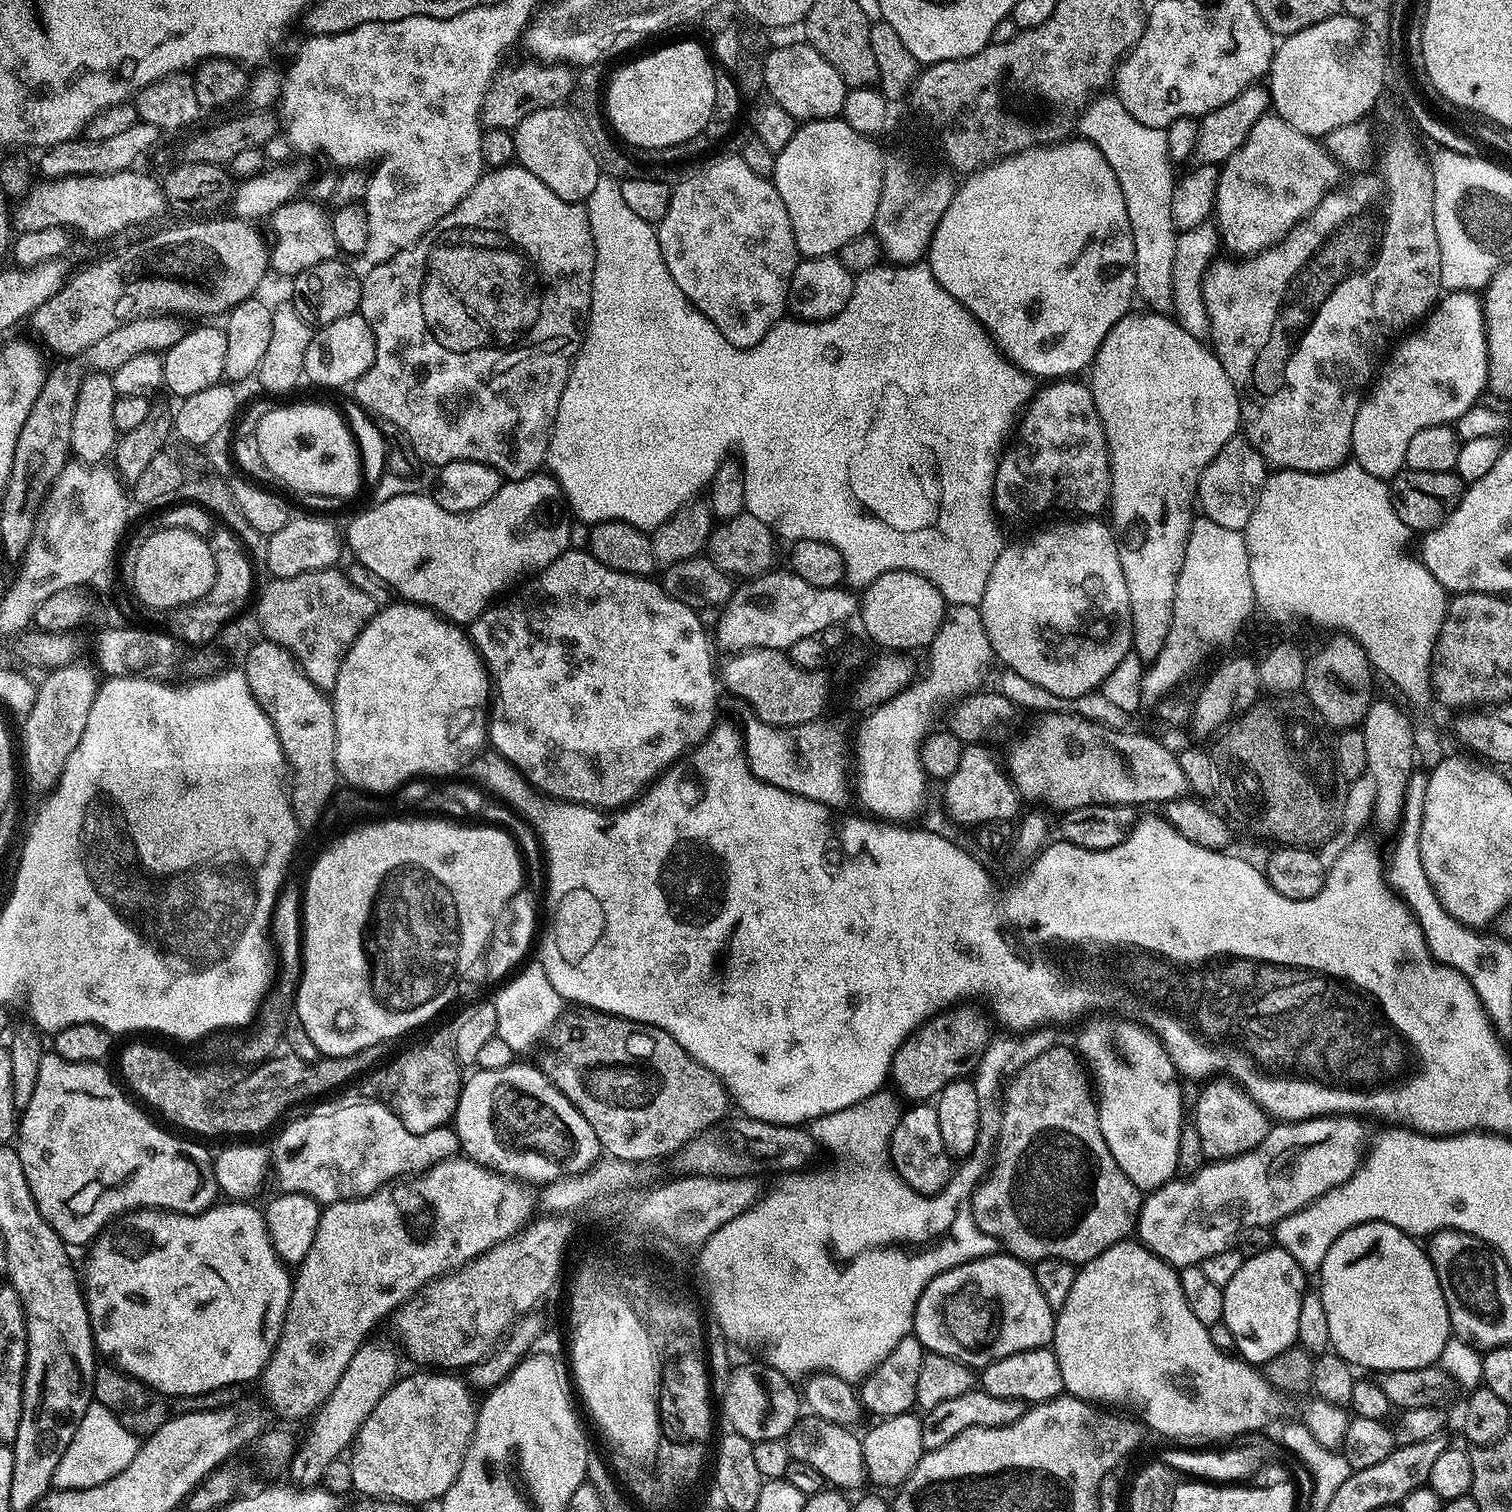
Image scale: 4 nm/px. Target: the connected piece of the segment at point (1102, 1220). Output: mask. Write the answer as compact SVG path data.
M1055 1046L1047 1049L1035 1057L1033 1061L1030 1061L1028 1065L1022 1066L1007 1081L1002 1092L1002 1103L999 1105L1001 1133L998 1134L996 1151L992 1156L992 1163L986 1175L976 1185L976 1192L972 1195L972 1217L978 1226L978 1230L982 1230L982 1234L988 1234L990 1238L994 1238L997 1245L1007 1255L1015 1256L1016 1259L1025 1262L1035 1262L1046 1258L1062 1258L1077 1266L1085 1264L1094 1258L1098 1258L1098 1254L1102 1254L1102 1250L1129 1239L1133 1235L1137 1220L1140 1218L1141 1189L1136 1188L1134 1182L1130 1182L1130 1178L1126 1178L1126 1174L1122 1174L1118 1162L1114 1162L1114 1154L1110 1154L1110 1146L1106 1146L1106 1138L1102 1138L1098 1100L1094 1095L1089 1073L1086 1071L1081 1057L1071 1047L1068 1048Z

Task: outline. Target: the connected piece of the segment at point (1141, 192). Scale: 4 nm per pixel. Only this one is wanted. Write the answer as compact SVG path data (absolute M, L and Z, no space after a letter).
M1096 94L1081 108L1080 115L1074 125L1075 131L1083 139L1088 140L1098 150L1102 150L1102 158L1110 162L1110 170L1114 170L1114 178L1122 186L1122 198L1126 198L1126 214L1130 217L1130 234L1134 234L1134 278L1136 279L1136 296L1144 299L1143 307L1154 312L1165 314L1172 312L1172 263L1178 229L1174 218L1170 218L1170 198L1174 194L1176 180L1172 176L1174 161L1168 156L1166 134L1163 128L1142 126L1126 106L1114 94Z

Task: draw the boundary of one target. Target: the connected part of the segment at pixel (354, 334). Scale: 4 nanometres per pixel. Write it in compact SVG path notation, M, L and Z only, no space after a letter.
M359 311L351 312L346 318L338 318L338 322L317 327L312 334L310 350L306 350L304 376L312 384L321 384L324 388L340 388L356 383L376 357L376 336L370 330L366 318Z

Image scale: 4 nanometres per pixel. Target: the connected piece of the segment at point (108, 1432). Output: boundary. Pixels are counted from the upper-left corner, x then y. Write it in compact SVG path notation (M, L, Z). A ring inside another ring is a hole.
M93 1402L82 1414L82 1422L70 1438L70 1446L66 1446L66 1454L62 1454L62 1462L58 1462L58 1470L54 1470L53 1485L57 1489L61 1488L89 1488L98 1486L114 1474L126 1470L126 1466L134 1458L138 1447L138 1438L106 1406Z

